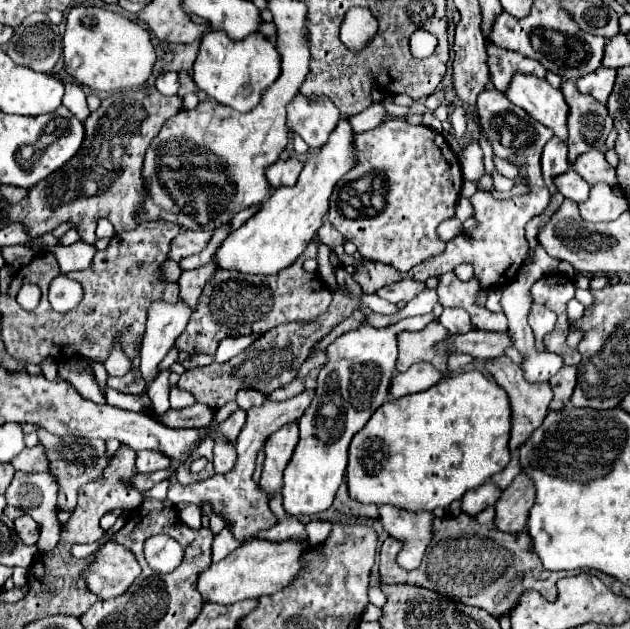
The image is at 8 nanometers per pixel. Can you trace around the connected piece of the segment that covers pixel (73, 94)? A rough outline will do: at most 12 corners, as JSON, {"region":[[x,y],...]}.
{"region":[[52,75],[64,85],[63,106],[85,120],[91,112],[87,108],[85,92],[81,86]]}

